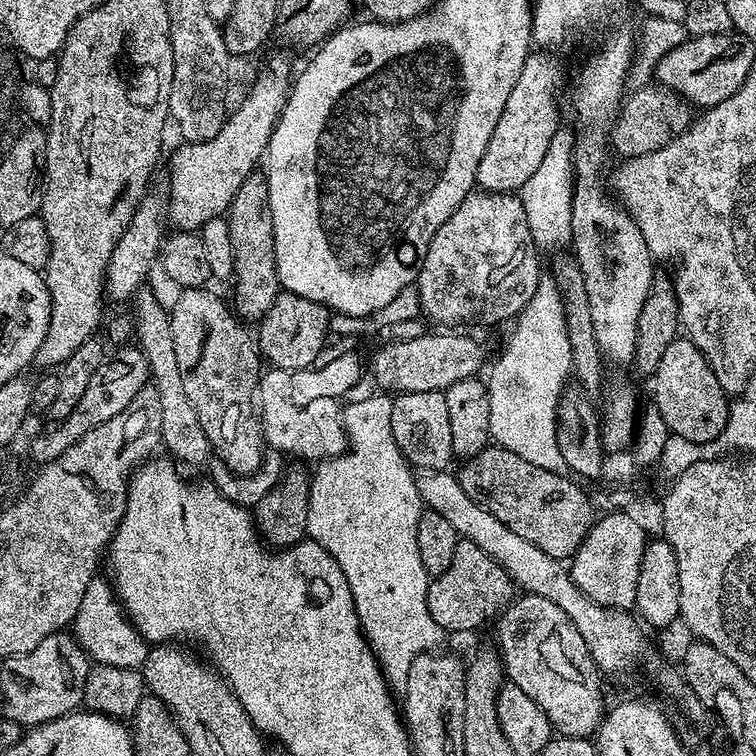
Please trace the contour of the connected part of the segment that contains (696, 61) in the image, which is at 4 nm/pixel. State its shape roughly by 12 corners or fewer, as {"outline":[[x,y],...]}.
{"outline":[[732,34],[693,36],[654,80],[693,109],[726,102],[754,66]]}

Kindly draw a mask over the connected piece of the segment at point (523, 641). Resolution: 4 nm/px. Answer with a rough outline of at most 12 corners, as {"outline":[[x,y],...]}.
{"outline":[[550,598],[499,613],[504,675],[564,738],[605,719],[602,673]]}

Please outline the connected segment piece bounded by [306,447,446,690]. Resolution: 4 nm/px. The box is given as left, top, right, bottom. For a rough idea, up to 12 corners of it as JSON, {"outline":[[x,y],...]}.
{"outline":[[407,463],[315,465],[307,539],[342,566],[389,689],[446,636]]}

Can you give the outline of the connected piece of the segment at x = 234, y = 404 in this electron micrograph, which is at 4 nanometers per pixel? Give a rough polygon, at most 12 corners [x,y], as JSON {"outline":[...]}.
{"outline":[[207,287],[168,313],[182,387],[230,471],[266,449],[262,360]]}

